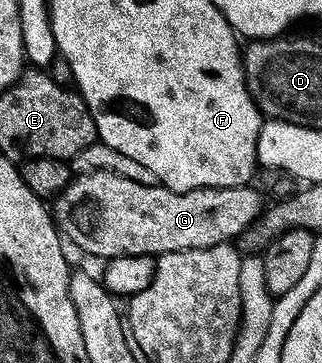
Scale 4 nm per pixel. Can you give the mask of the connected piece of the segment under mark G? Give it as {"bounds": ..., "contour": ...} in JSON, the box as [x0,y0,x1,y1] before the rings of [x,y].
{"bounds":[54,172,266,256],"contour":[[[91,172],[71,179],[55,197],[54,219],[57,229],[69,245],[77,244],[92,256],[161,256],[167,252],[198,250],[235,241],[260,217],[266,201],[251,183],[236,188],[199,188],[189,192],[171,192],[157,182],[130,182],[113,172]]]}

